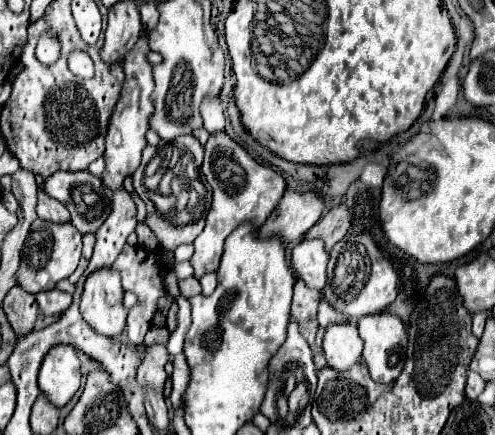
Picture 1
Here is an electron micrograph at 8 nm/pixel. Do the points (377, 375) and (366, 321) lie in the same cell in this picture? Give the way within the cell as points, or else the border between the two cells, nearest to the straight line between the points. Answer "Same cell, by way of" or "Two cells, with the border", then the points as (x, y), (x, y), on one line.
Same cell, by way of (374, 348)

